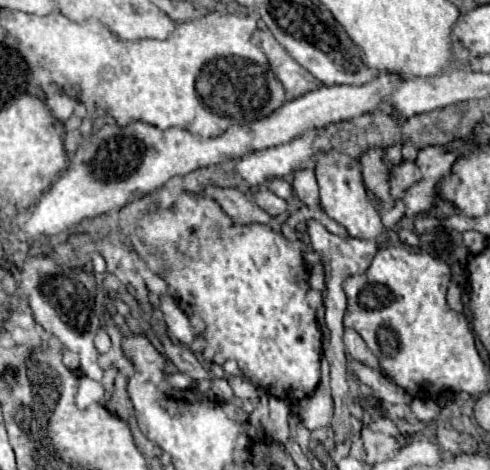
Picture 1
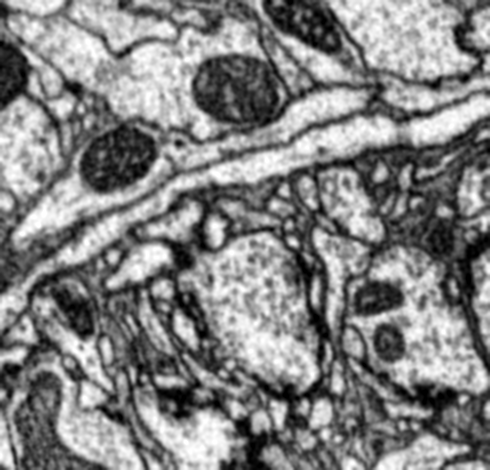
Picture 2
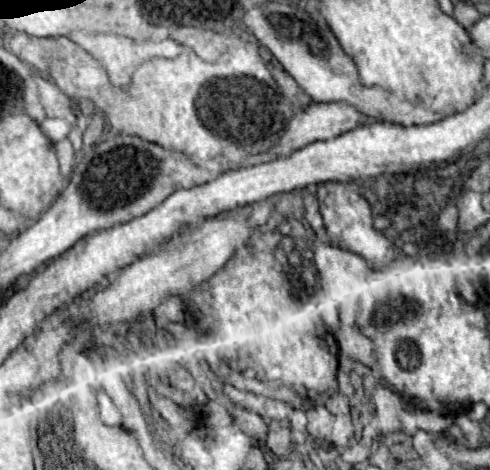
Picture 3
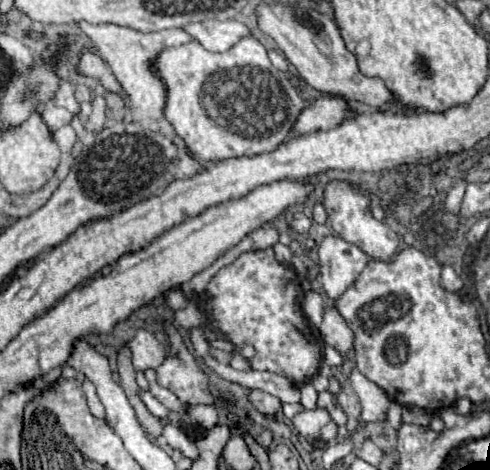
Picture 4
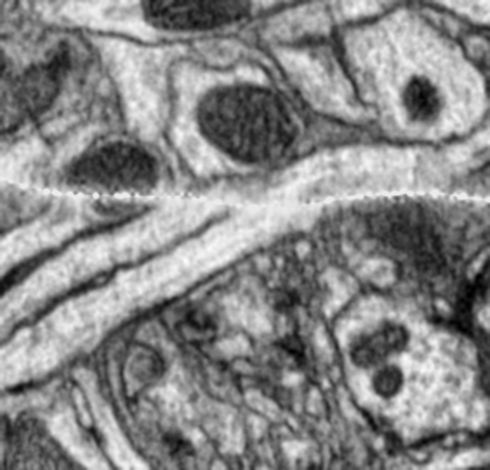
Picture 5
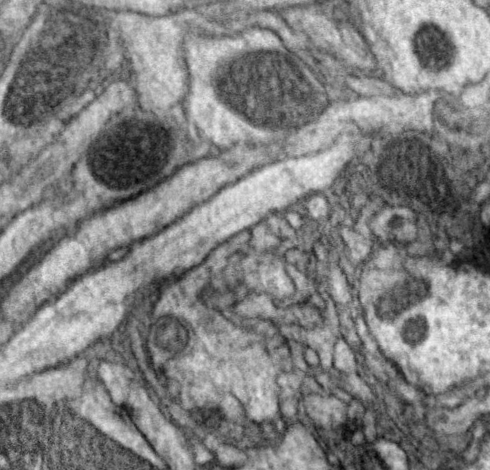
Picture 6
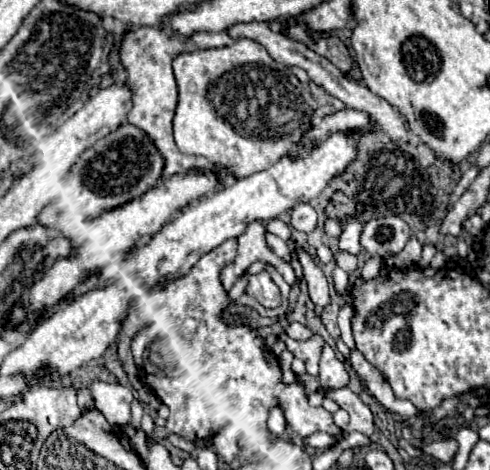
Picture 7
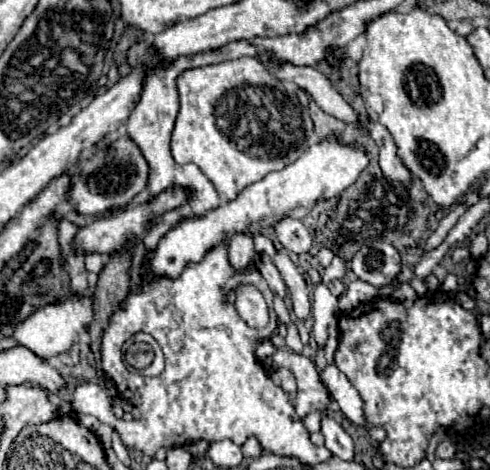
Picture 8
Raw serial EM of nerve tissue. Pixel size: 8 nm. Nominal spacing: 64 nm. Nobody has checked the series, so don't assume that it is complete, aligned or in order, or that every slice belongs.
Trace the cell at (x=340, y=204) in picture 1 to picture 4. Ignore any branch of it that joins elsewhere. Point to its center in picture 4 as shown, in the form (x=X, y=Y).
(x=349, y=210)

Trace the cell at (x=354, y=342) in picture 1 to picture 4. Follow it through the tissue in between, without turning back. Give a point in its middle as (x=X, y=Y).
(x=334, y=332)

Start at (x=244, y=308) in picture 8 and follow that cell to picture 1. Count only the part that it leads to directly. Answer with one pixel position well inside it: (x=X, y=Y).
(x=248, y=292)

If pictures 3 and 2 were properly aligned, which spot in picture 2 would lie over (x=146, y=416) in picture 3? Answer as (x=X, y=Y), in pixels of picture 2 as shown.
(x=128, y=402)

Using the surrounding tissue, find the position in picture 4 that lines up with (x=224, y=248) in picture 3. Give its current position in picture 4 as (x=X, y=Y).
(x=225, y=237)

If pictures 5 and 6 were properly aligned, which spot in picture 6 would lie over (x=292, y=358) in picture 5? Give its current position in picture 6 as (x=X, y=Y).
(x=316, y=315)

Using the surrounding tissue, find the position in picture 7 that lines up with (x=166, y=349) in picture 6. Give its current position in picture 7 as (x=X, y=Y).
(x=159, y=368)

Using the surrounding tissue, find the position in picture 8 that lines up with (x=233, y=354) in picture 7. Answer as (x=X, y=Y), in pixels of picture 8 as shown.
(x=213, y=367)

